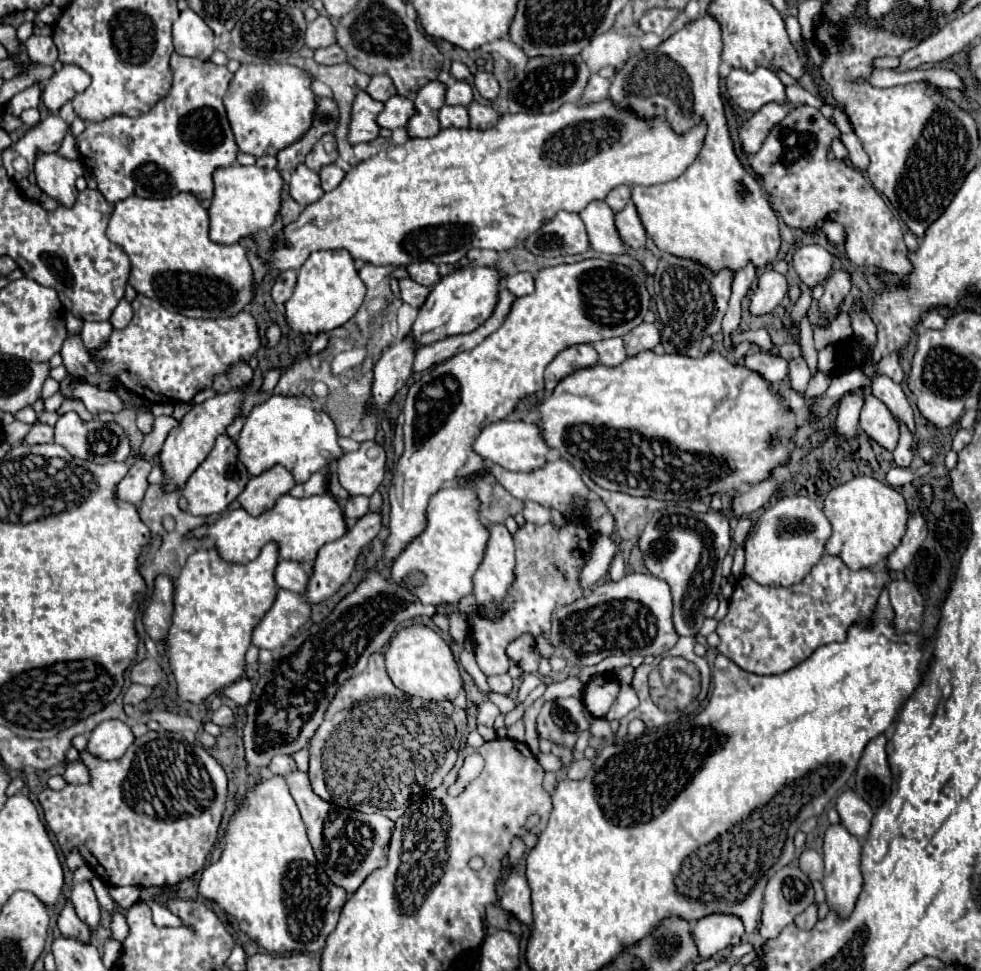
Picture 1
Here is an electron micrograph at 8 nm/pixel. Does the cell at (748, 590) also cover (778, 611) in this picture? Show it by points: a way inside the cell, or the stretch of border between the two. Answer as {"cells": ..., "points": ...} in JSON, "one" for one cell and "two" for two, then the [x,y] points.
{"cells":"one","points":[[767,599]]}

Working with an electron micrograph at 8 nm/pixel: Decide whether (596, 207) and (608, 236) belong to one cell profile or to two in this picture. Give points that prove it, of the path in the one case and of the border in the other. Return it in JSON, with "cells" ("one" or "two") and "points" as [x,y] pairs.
{"cells":"one","points":[[600,223]]}

